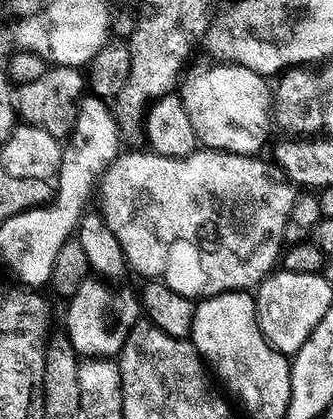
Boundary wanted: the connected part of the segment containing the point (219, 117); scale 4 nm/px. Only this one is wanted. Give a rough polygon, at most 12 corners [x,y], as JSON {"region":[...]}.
{"region":[[246,66],[205,71],[193,109],[202,145],[258,155],[272,83]]}

